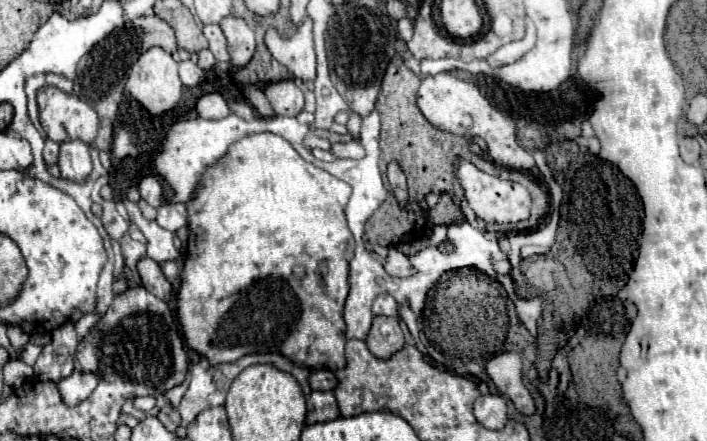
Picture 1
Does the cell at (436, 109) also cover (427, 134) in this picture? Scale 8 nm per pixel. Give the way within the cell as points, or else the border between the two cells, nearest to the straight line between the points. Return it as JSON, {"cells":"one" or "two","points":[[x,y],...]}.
{"cells":"two","points":[[420,85],[417,92],[417,104],[420,111],[422,111],[422,115],[436,129],[470,140]]}

